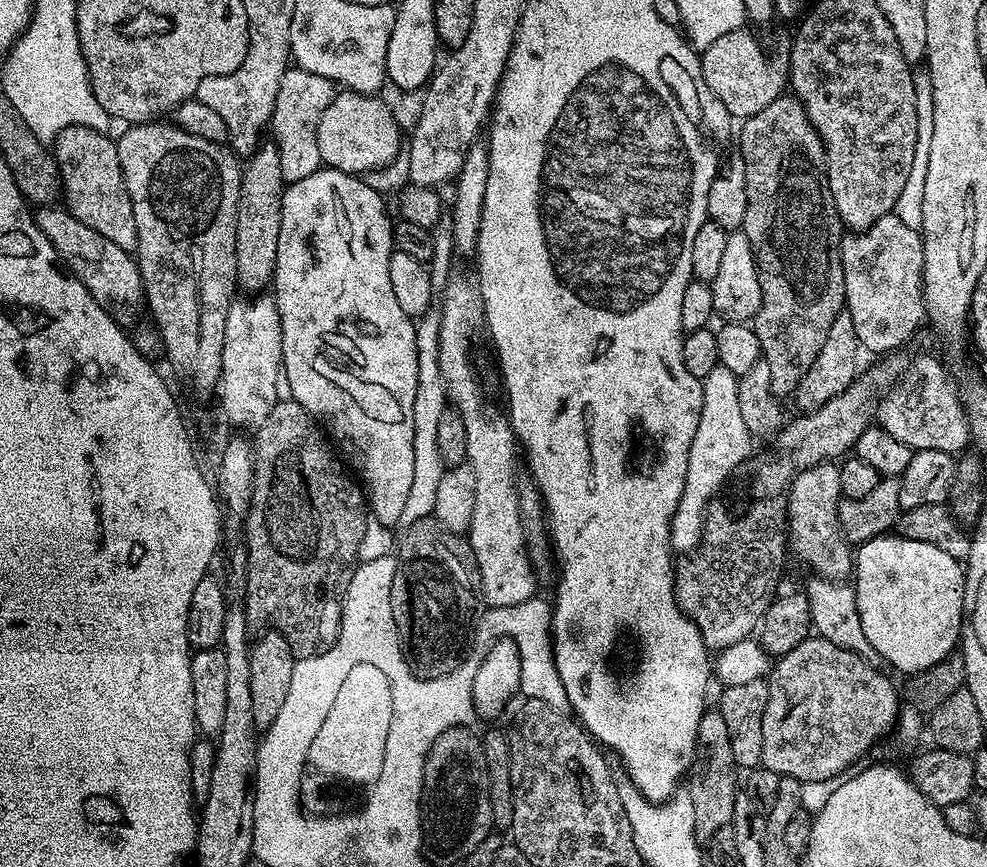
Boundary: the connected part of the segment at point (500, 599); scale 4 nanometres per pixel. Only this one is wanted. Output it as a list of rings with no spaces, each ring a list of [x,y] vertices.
[[[456,296],[445,302],[444,316],[448,324],[440,328],[440,373],[444,375],[451,403],[460,412],[470,433],[470,463],[474,470],[474,518],[470,518],[466,535],[479,566],[481,597],[485,605],[491,608],[514,606],[531,599],[536,586],[526,547],[524,519],[520,517],[520,493],[516,484],[518,445],[507,415],[484,409],[484,392],[468,357],[468,339],[475,334],[476,323],[481,323],[481,313]]]

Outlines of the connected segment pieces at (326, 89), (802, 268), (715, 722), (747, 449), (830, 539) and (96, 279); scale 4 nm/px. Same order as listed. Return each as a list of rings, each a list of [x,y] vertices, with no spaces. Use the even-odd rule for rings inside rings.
[[[292,66],[284,73],[274,102],[270,133],[272,132],[271,139],[278,150],[278,158],[282,161],[285,181],[301,180],[322,167],[318,154],[318,122],[326,106],[332,104],[337,91],[337,85],[332,81],[301,68]]]
[[[791,94],[780,96],[766,110],[758,110],[738,128],[738,154],[746,162],[746,218],[742,231],[752,247],[758,270],[762,302],[754,317],[762,363],[770,366],[772,395],[791,397],[806,370],[814,366],[818,350],[826,343],[826,334],[834,318],[845,311],[844,279],[840,241],[842,225],[828,185],[828,167],[824,141],[814,130],[803,104]]]
[[[718,710],[705,711],[698,722],[696,755],[692,785],[686,791],[693,800],[694,830],[700,842],[706,842],[715,832],[729,827],[734,814],[734,798],[738,791],[738,769],[734,762],[734,749],[730,747],[730,733],[726,731],[726,718]]]
[[[717,367],[702,377],[700,390],[700,417],[694,442],[690,446],[690,462],[686,470],[686,482],[682,486],[682,498],[670,526],[670,545],[677,553],[687,554],[700,545],[704,521],[709,504],[717,499],[720,487],[732,476],[732,471],[752,452],[754,437],[742,419],[738,406],[738,378],[730,370]]]
[[[825,462],[799,472],[792,480],[792,487],[788,490],[788,519],[786,521],[786,536],[790,541],[790,552],[797,556],[804,564],[809,564],[817,573],[817,577],[826,580],[844,582],[854,572],[854,552],[847,540],[844,531],[840,528],[840,515],[838,506],[842,499],[840,483],[838,482],[839,467],[835,463]]]
[[[40,206],[35,209],[34,215],[42,234],[50,238],[59,263],[71,275],[80,279],[82,286],[90,290],[99,304],[118,308],[117,313],[122,315],[131,310],[131,304],[136,304],[139,300],[141,303],[145,299],[144,279],[133,253],[122,250],[122,246],[114,246],[110,238],[102,238],[98,230],[90,230],[86,222],[78,222],[78,218],[71,216],[63,207]]]

